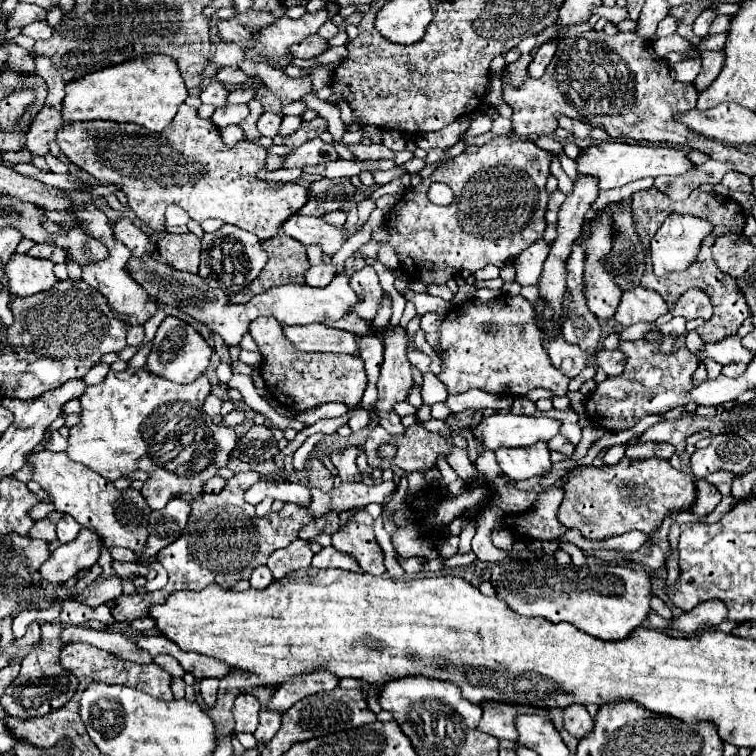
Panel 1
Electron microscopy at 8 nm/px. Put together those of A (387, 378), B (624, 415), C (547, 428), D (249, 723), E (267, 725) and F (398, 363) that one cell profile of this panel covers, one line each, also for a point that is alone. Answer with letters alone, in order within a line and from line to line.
A F
B
C
D
E

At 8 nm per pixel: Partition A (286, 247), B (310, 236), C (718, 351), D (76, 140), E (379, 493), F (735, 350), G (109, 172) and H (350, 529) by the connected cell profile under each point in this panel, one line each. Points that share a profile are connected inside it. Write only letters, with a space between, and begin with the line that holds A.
A
B
C F
D G
E
H

